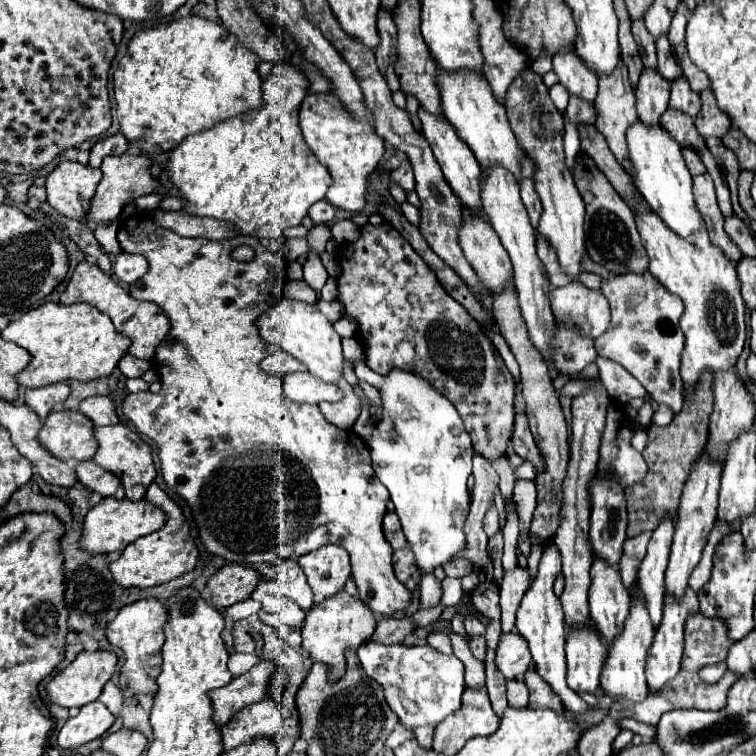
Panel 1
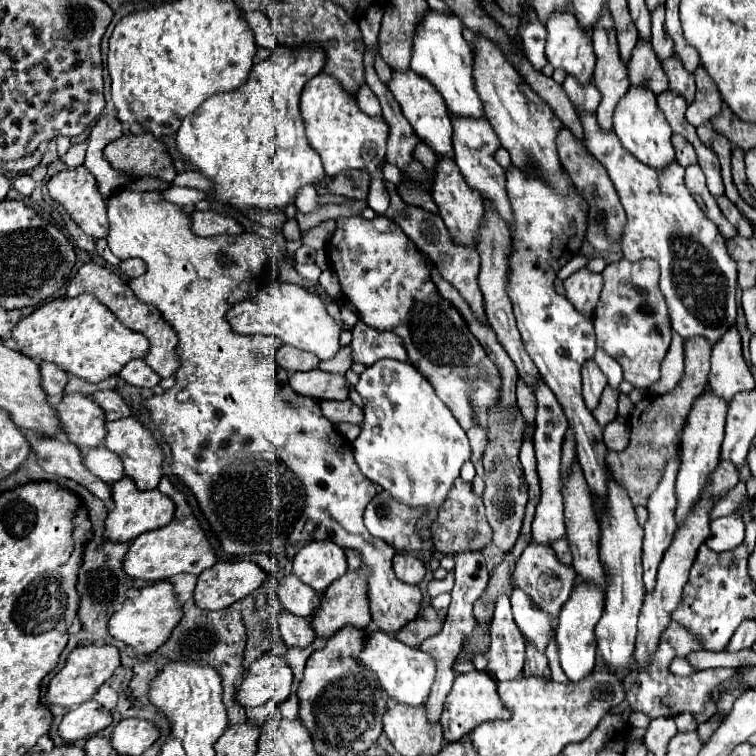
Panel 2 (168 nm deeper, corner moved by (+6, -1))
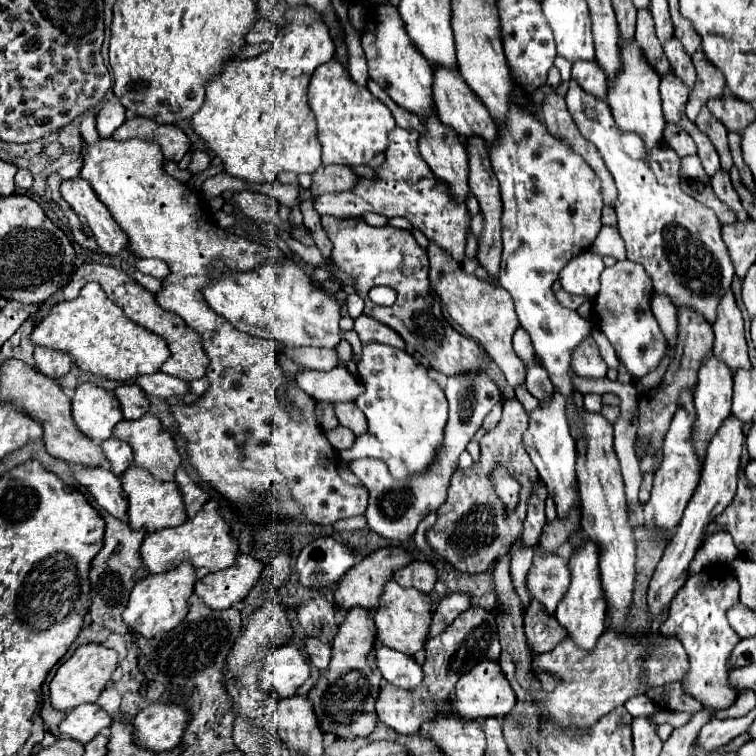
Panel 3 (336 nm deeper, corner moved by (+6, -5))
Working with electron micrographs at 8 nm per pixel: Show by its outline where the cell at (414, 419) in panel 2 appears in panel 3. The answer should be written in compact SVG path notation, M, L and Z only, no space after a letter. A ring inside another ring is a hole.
M378 342L362 346L358 376L366 390L356 398L356 404L368 418L368 430L356 438L352 448L337 451L340 461L382 460L388 466L390 476L400 482L424 474L444 446L444 426L448 422L448 400L444 390L410 354Z

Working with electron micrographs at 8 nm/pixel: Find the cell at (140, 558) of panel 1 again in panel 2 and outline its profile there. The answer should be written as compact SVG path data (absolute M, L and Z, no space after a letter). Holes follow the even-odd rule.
M164 476L160 480L158 490L174 500L176 516L168 526L152 530L152 532L144 532L132 540L126 560L124 560L124 572L130 578L142 578L142 580L152 580L152 582L172 578L180 572L190 572L190 574L204 572L206 568L210 568L212 564L218 562L218 556L214 554L206 532L200 528L200 524L192 512L192 506L184 498L184 494L180 492L180 488L170 482L168 476Z

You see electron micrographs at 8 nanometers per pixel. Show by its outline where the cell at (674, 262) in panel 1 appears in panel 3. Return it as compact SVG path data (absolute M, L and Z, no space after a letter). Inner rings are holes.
M570 82L570 90L566 94L566 106L580 134L598 148L608 172L614 176L614 182L618 188L618 200L616 200L614 210L618 216L620 236L626 242L628 260L640 262L644 266L644 270L652 278L654 292L670 296L674 306L696 310L710 324L714 324L720 298L730 290L730 284L734 278L734 266L732 266L728 248L724 246L724 240L720 234L722 224L718 222L716 214L712 214L712 210L708 210L704 204L696 202L692 196L682 192L680 172L678 172L680 170L678 154L664 144L652 150L652 154L644 154L644 144L640 142L640 136L620 134L616 130L616 124L612 122L608 104L604 100L584 94L584 90L576 86L576 82Z

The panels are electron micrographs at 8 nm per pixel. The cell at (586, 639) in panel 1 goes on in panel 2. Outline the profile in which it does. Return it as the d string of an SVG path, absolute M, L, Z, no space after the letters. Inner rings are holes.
M584 582L574 584L568 602L560 610L558 626L556 626L556 642L560 648L560 666L572 682L582 680L586 674L592 672L596 664L594 626L598 624L602 610L604 610L604 594L600 594L596 586L584 586Z

